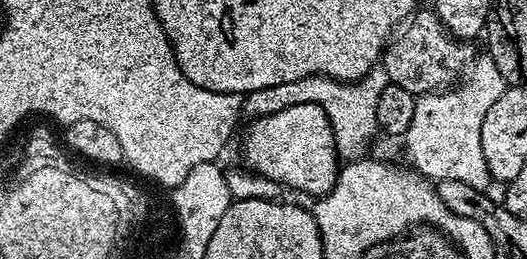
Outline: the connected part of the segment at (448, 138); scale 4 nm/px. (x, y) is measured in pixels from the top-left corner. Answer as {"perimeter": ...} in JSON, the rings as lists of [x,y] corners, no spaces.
{"perimeter":[[[481,54],[470,63],[463,82],[417,97],[415,118],[411,118],[411,126],[405,131],[403,143],[414,166],[430,182],[454,180],[475,186],[475,190],[483,192],[491,179],[487,158],[483,158],[483,118],[487,118],[487,110],[499,102],[506,87],[503,74],[495,70],[495,62],[491,62],[488,54]]]}

